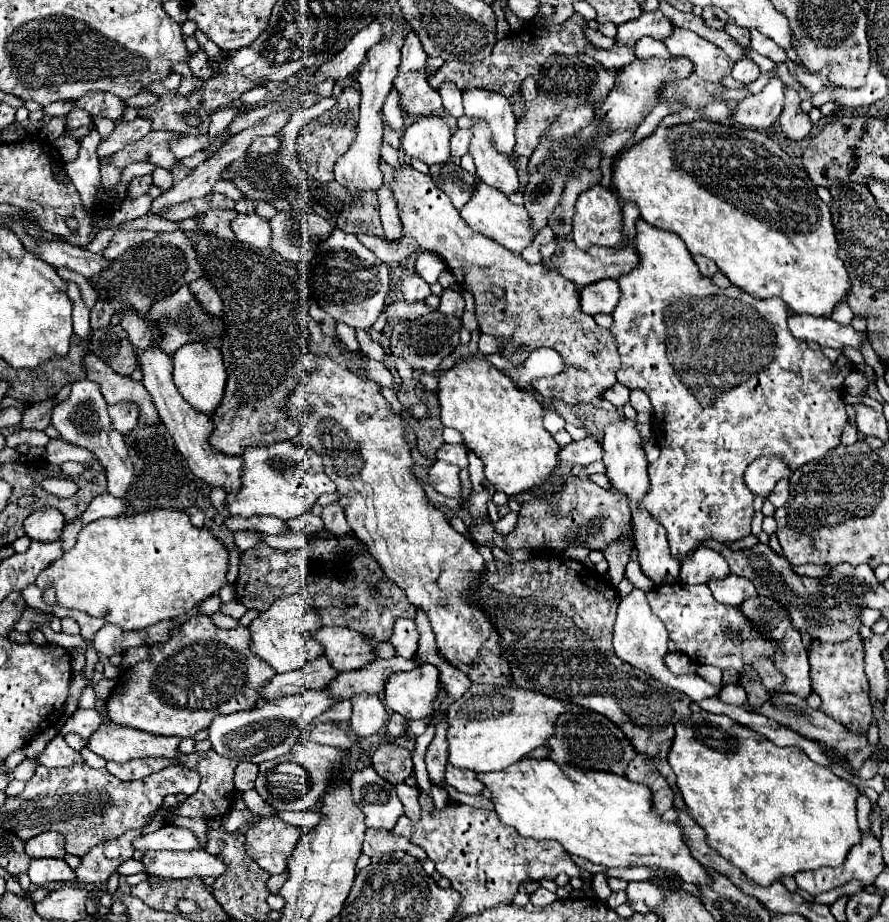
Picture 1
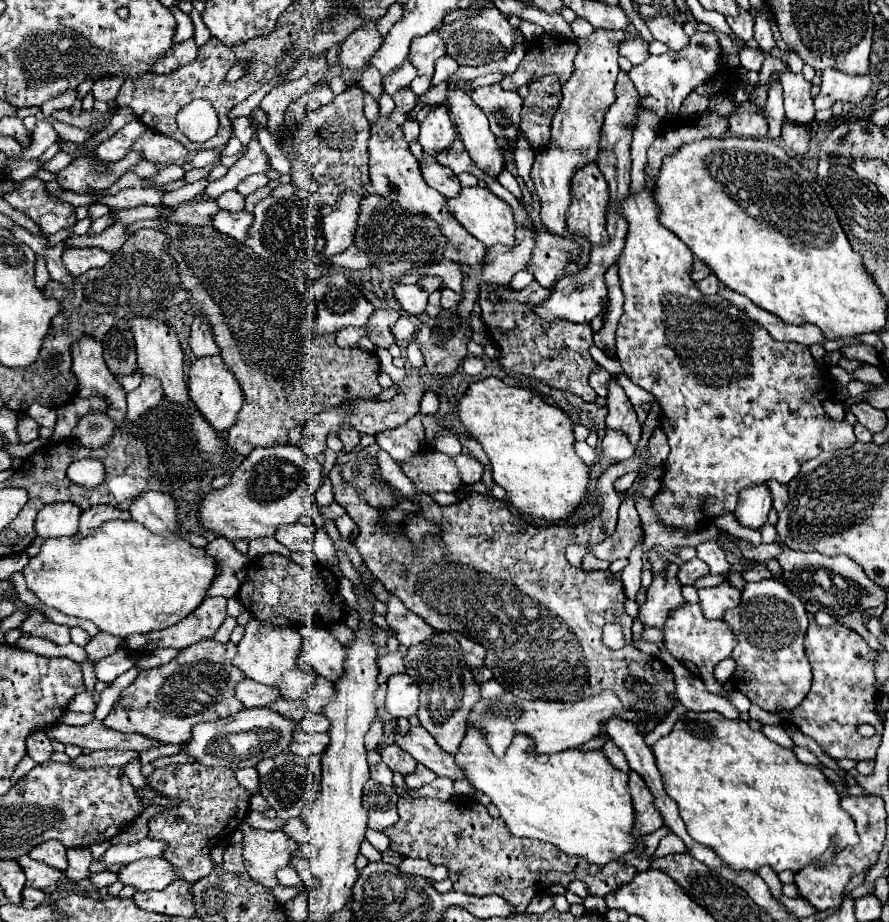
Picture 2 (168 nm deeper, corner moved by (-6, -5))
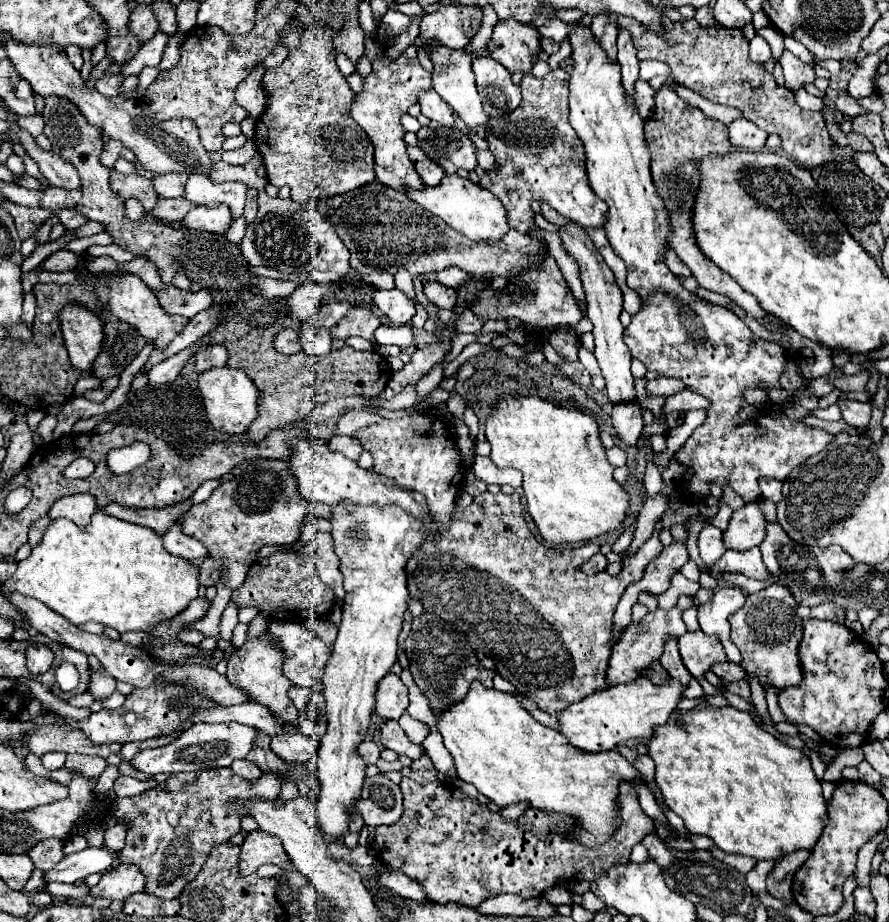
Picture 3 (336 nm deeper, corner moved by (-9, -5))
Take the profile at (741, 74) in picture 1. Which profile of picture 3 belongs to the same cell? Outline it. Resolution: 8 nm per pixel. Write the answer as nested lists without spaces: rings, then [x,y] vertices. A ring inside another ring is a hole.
[[[756,34],[756,36],[750,40],[750,60],[756,62],[756,64],[764,64],[764,62],[768,62],[770,58],[772,58],[772,54],[770,54],[768,42],[766,42],[762,36]]]

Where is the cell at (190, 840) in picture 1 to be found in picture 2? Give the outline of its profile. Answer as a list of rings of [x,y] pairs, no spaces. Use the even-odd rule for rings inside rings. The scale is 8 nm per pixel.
[[[139,840],[139,842],[129,842],[129,844],[113,844],[101,858],[99,862],[103,864],[129,864],[147,856],[161,856],[165,850],[165,844],[159,840]]]

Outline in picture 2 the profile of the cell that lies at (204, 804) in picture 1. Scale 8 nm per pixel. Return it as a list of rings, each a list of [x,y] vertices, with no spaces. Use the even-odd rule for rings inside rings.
[[[175,764],[155,770],[147,780],[159,796],[177,800],[173,808],[149,818],[149,838],[167,842],[163,858],[173,866],[179,880],[193,884],[213,872],[213,846],[229,838],[241,826],[249,814],[249,800],[253,794],[237,784],[233,770],[223,766],[205,768],[203,764]]]

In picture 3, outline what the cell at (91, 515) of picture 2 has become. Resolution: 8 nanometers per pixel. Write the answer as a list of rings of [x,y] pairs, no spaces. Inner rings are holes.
[[[184,500],[184,502],[174,504],[174,506],[168,506],[168,508],[140,508],[140,510],[124,508],[124,506],[118,506],[118,504],[108,504],[108,506],[102,508],[102,512],[108,514],[108,516],[114,516],[114,518],[132,522],[132,524],[148,526],[148,528],[152,528],[154,532],[164,534],[166,528],[168,528],[174,520],[178,520],[184,512],[190,510],[190,506],[192,506],[190,500]]]

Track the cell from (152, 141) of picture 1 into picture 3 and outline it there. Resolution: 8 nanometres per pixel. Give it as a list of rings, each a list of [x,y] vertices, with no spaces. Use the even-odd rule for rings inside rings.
[[[48,188],[48,190],[44,190],[44,194],[42,194],[42,198],[40,198],[40,206],[52,208],[52,210],[72,208],[72,206],[78,204],[80,196],[82,196],[82,188],[76,188],[76,190]]]

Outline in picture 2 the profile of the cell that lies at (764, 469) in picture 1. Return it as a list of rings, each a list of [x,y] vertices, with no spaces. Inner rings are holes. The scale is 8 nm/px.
[[[763,484],[757,488],[747,488],[739,494],[739,504],[735,508],[735,518],[741,526],[759,530],[767,522],[767,514],[771,510],[771,496]]]

